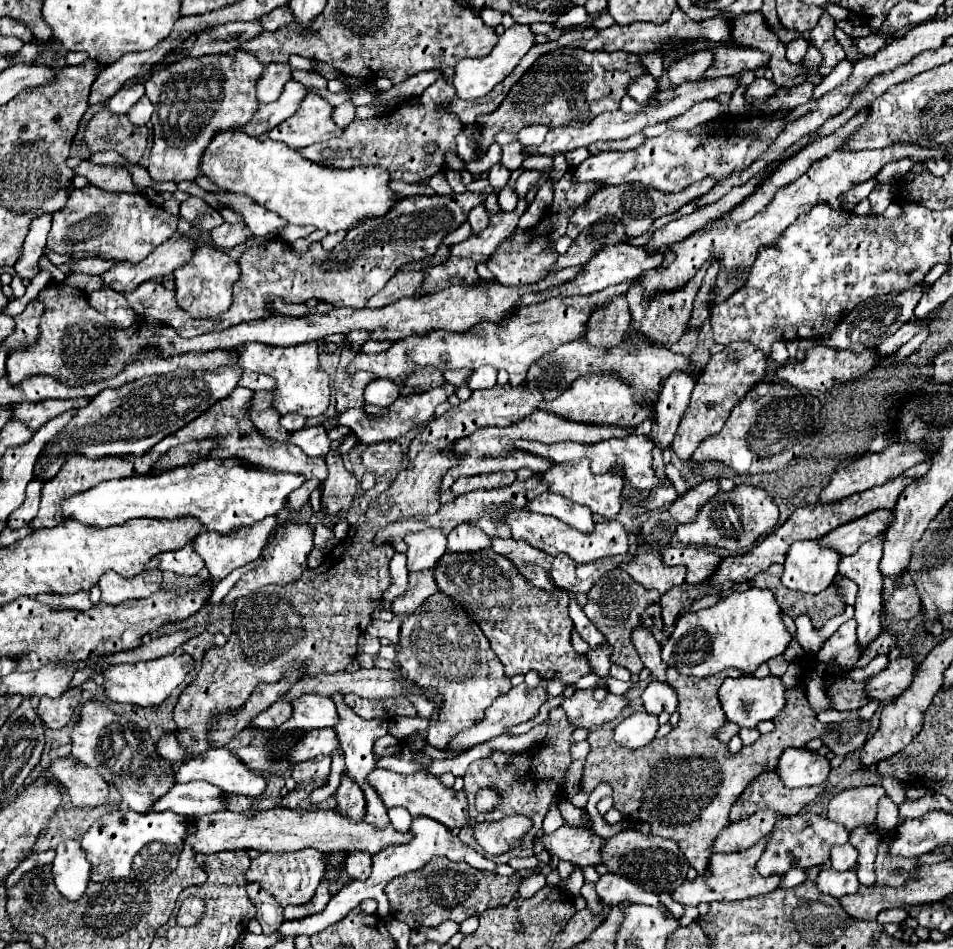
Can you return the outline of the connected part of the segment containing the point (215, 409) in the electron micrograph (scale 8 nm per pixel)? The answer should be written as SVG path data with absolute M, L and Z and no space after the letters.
M238 386L238 390L234 390L234 394L230 394L230 398L224 398L222 402L216 402L206 414L198 416L194 422L190 422L190 426L184 426L182 430L170 434L168 438L164 438L162 442L158 442L156 446L152 446L150 450L146 450L142 456L124 456L126 460L130 460L134 464L134 470L140 476L146 476L154 470L156 462L174 446L178 444L186 444L190 440L216 440L218 446L214 450L210 450L208 456L204 458L236 458L242 460L244 464L250 464L254 468L261 470L269 470L278 473L302 474L306 480L316 478L318 486L324 486L324 480L328 476L328 468L326 462L322 458L310 458L302 452L302 448L294 446L294 444L282 444L282 446L274 446L272 442L266 444L266 440L262 436L258 436L258 432L254 430L254 424L250 422L250 398L252 392L248 388Z

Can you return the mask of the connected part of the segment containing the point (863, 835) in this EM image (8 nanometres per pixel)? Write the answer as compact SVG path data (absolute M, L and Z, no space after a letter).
M856 828L850 834L850 844L858 850L858 882L862 886L874 886L876 876L874 876L874 858L876 858L876 848L878 848L878 834L870 834L868 828Z

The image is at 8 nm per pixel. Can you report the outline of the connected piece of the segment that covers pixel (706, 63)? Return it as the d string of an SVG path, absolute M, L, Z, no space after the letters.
M700 50L696 54L688 54L682 60L674 62L668 68L668 78L672 86L680 86L682 82L704 80L704 72L712 66L714 56L710 50Z

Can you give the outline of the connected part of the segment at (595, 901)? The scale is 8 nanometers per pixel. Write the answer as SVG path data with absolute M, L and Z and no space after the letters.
M586 882L586 884L582 886L582 892L580 892L580 894L584 896L586 904L590 904L590 910L592 910L594 914L600 914L602 904L600 904L600 898L598 898L598 894L596 894L596 890L594 890L594 882Z

